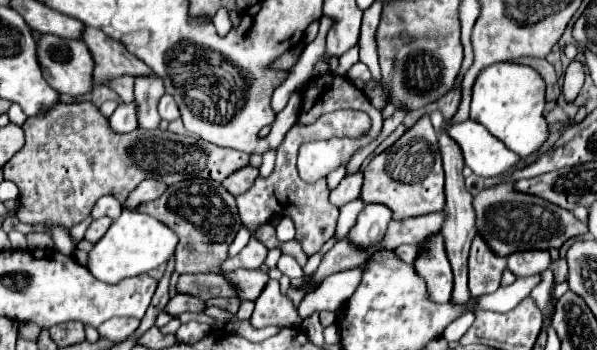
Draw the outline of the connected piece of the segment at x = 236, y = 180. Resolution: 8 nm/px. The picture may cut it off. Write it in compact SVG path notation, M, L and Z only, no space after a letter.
M247 166L245 170L237 170L233 176L225 178L223 188L225 188L229 194L239 196L239 194L243 194L245 190L249 190L249 188L253 186L253 182L257 180L257 176L259 176L259 170L253 168L253 166Z

